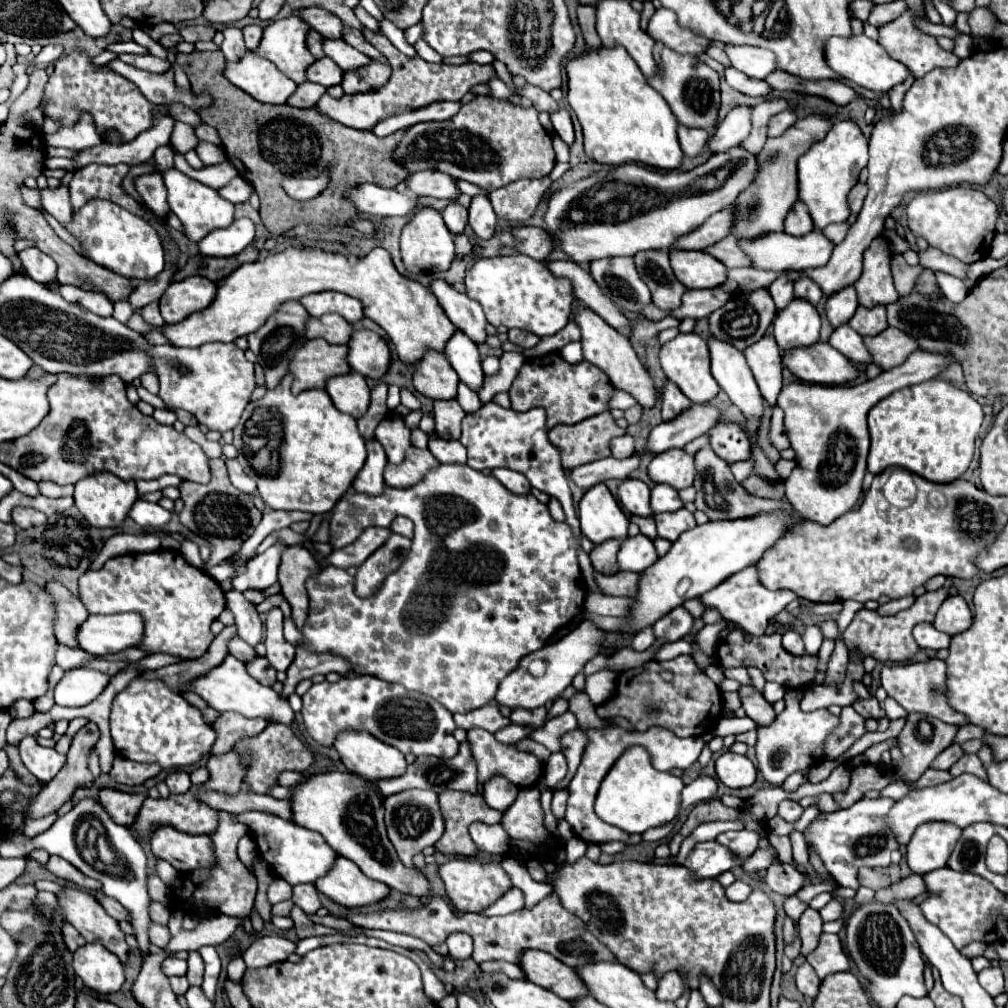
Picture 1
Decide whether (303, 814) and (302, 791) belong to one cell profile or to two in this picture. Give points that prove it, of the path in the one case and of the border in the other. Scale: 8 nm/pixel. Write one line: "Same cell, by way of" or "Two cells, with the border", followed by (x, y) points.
Same cell, by way of (305, 803)

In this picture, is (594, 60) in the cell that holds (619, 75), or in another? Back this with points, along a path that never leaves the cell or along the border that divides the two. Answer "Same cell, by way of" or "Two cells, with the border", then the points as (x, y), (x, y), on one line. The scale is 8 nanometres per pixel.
Same cell, by way of (616, 75)

